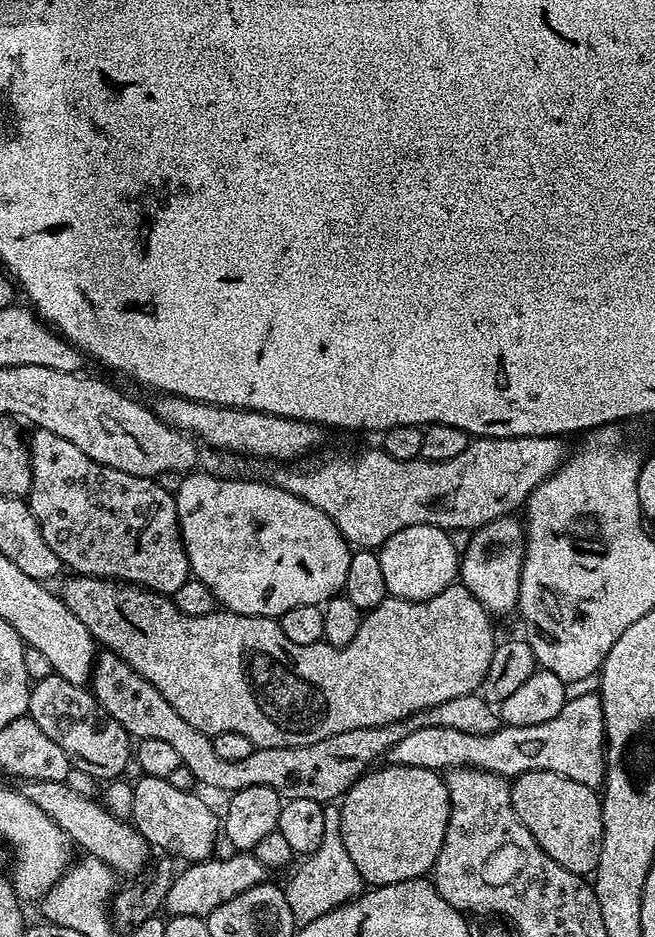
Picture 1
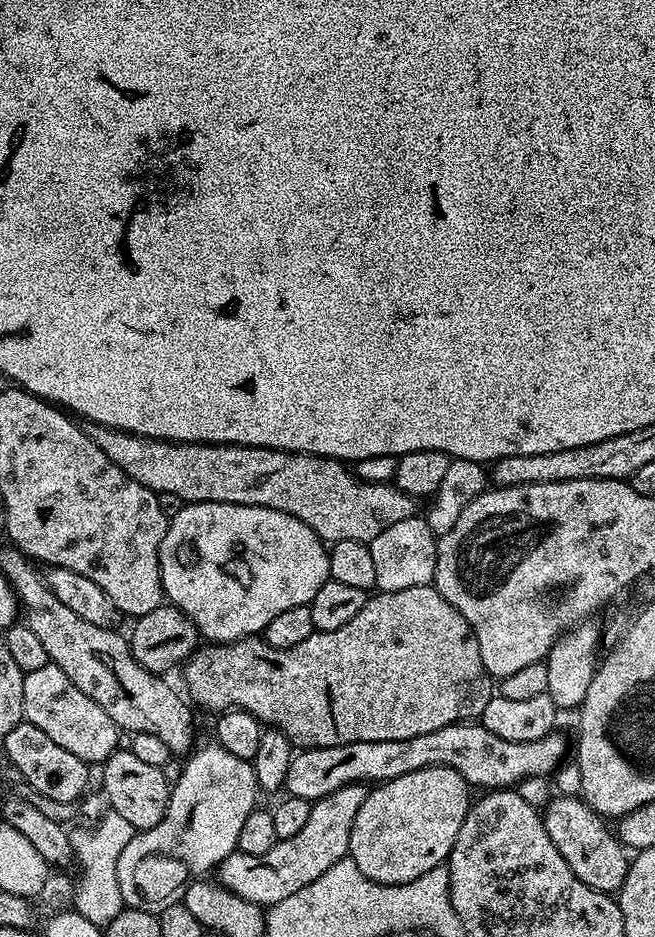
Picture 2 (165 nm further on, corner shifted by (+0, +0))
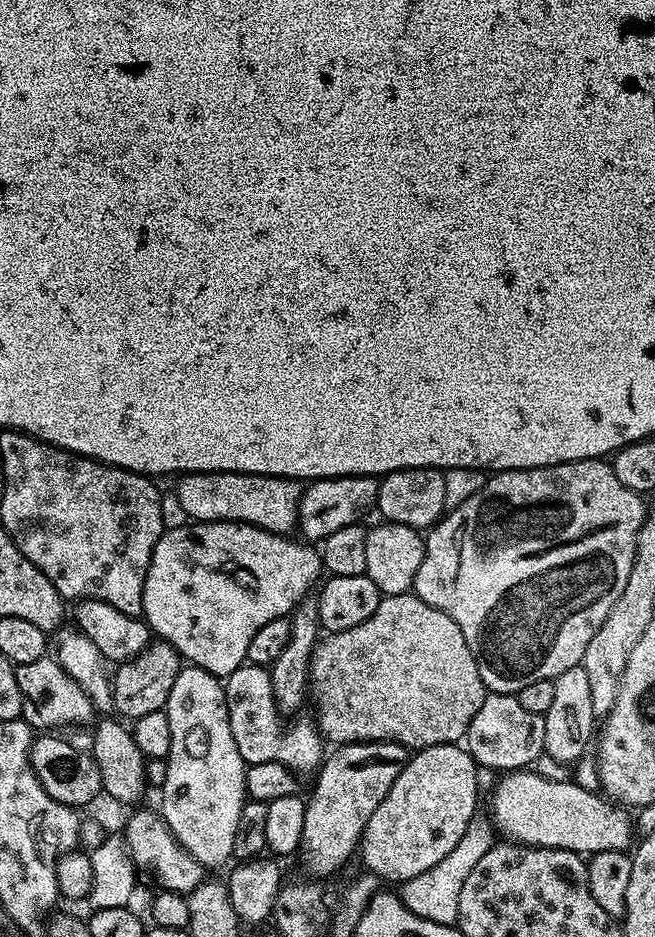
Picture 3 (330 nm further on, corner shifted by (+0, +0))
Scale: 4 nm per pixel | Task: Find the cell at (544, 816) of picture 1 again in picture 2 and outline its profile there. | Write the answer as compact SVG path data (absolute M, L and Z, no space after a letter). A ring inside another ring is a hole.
M573 794L553 795L543 809L542 819L546 834L550 834L550 842L558 846L558 854L566 858L566 866L570 866L579 880L599 892L619 893L628 873L630 856L605 817L598 815L579 795Z

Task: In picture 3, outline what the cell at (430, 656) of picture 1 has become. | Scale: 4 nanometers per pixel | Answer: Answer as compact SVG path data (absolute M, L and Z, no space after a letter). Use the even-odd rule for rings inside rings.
M411 591L384 596L366 622L358 622L350 630L327 633L317 640L312 655L310 696L316 699L314 723L332 746L367 740L393 740L409 750L455 744L467 737L470 722L485 695L478 662L474 662L470 646L466 646L458 622Z

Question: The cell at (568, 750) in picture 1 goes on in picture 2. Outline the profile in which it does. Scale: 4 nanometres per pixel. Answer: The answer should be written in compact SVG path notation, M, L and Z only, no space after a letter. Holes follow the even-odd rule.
M461 722L459 724L451 724L450 726L442 726L442 730L434 730L430 734L418 734L418 738L402 738L401 740L391 740L390 742L350 742L346 746L322 746L321 748L305 748L297 751L292 757L290 766L286 770L286 778L284 779L283 791L287 795L294 798L302 798L309 802L315 802L326 798L326 794L334 794L334 790L338 790L347 784L368 784L369 782L383 782L385 780L393 780L394 778L402 778L402 774L414 774L414 770L422 770L423 768L433 768L434 766L444 766L450 770L458 770L458 774L462 774L464 781L473 789L479 790L506 790L511 786L519 785L521 780L530 778L531 776L547 776L553 775L552 771L559 766L564 760L564 755L569 755L570 744L559 736L559 731L553 730L547 736L538 738L534 742L506 742L504 738L498 738L498 734L490 734L490 730L486 730L484 725L479 722Z

